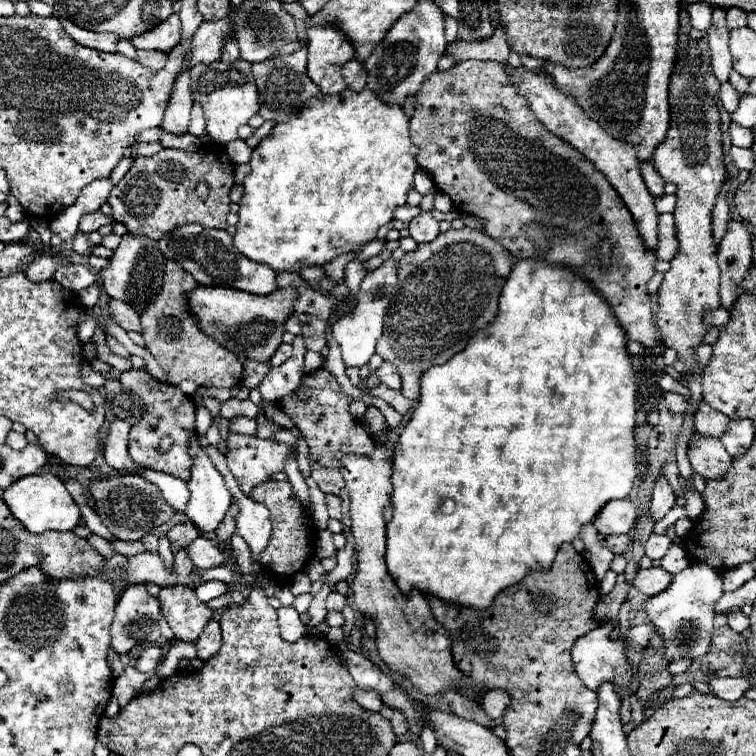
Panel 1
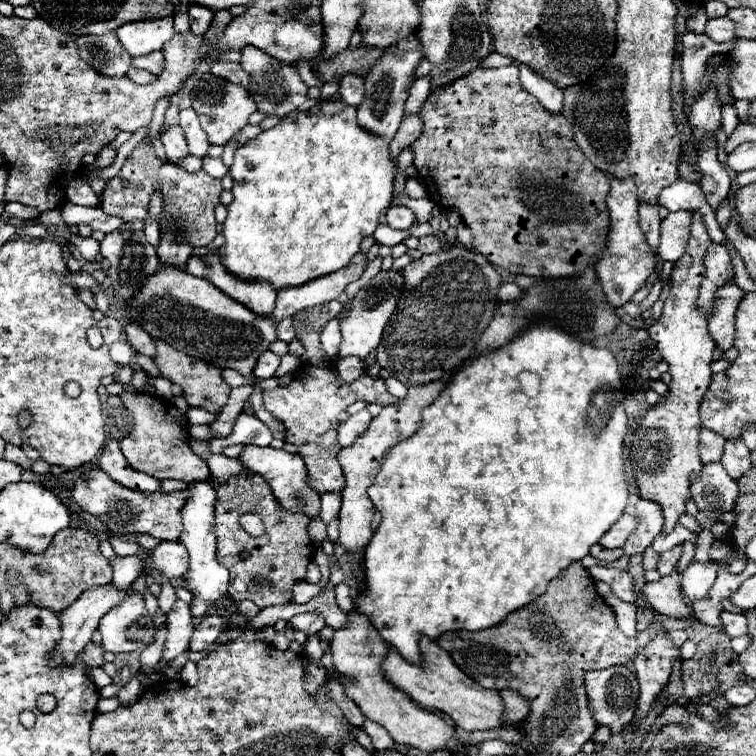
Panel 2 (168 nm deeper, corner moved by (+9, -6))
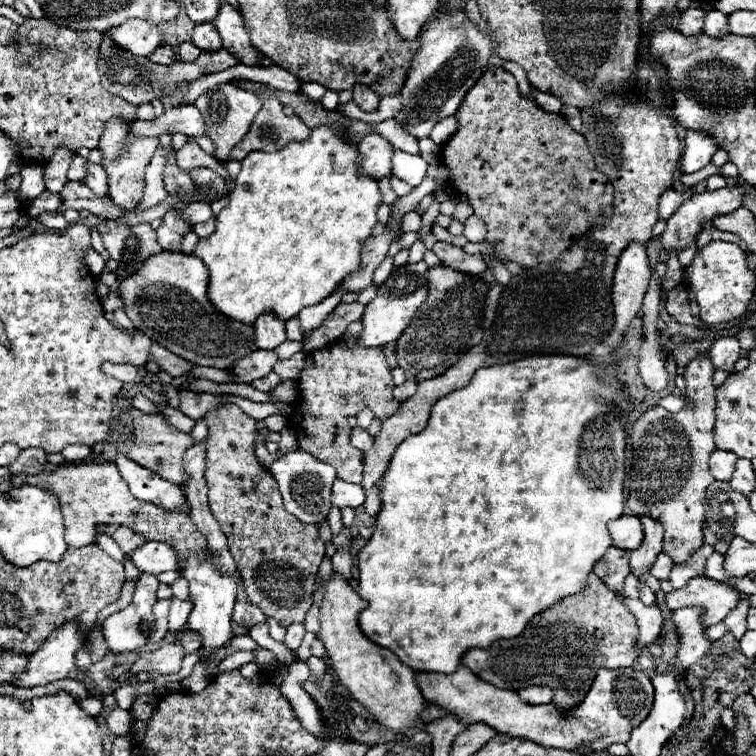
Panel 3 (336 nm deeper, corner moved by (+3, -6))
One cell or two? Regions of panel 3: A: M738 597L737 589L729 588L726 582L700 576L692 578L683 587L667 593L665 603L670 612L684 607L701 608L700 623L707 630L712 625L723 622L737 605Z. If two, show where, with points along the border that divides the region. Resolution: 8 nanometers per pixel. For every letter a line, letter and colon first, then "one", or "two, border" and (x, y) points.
A: one

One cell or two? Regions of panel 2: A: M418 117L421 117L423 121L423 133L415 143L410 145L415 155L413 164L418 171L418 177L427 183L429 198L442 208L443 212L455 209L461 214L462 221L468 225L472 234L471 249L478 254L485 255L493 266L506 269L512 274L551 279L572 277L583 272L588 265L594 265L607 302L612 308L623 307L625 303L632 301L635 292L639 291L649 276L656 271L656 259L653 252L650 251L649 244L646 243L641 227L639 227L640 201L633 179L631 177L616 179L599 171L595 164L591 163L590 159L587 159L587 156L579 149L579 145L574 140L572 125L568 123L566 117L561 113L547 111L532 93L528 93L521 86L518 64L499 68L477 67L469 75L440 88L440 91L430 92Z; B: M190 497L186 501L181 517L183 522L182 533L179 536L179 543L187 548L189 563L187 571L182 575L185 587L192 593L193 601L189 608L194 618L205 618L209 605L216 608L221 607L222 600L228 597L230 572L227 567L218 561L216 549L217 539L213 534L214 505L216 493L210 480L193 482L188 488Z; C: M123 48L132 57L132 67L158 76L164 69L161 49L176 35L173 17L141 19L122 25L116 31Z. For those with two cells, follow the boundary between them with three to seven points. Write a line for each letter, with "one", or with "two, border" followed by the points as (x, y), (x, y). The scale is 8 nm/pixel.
A: two, border (610, 177), (605, 198), (609, 216), (608, 231), (605, 246), (594, 265)
B: one
C: two, border (160, 50), (153, 50), (132, 57)

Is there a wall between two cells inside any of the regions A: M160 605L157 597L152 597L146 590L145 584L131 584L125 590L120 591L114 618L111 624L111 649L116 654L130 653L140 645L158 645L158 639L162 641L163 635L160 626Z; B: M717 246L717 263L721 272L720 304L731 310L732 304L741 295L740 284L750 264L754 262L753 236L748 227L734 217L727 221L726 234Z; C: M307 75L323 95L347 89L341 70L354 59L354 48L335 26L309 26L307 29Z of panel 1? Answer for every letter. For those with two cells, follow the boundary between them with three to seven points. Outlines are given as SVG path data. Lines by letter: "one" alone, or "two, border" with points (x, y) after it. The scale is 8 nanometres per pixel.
A: one
B: one
C: one

